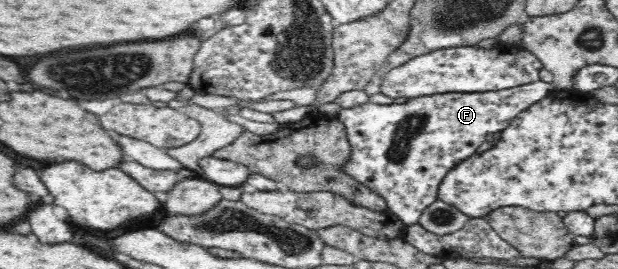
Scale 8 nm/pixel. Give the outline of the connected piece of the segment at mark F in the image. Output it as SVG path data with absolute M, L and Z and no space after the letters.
M542 80L535 81L534 83L527 83L526 85L519 85L511 89L501 90L500 92L481 92L481 93L440 93L429 95L428 97L418 97L410 99L406 103L392 103L392 105L382 105L376 103L366 103L363 105L358 105L357 107L350 109L342 109L336 117L340 119L343 127L346 129L347 138L352 146L352 154L350 160L346 163L343 171L352 176L354 180L358 181L360 184L364 184L369 187L372 191L376 192L378 195L382 196L387 203L387 209L390 210L400 221L403 222L407 227L410 225L419 224L419 217L425 209L438 200L438 189L444 176L450 172L456 165L462 163L466 159L472 157L477 151L478 147L486 141L486 136L488 134L495 134L497 132L502 133L510 126L510 121L513 121L520 112L524 109L530 108L530 105L534 105L538 101L547 97L556 88L554 87L554 82L545 82Z

